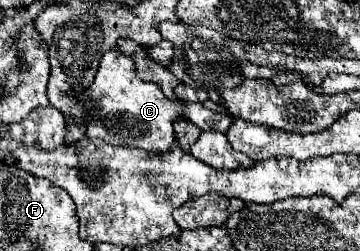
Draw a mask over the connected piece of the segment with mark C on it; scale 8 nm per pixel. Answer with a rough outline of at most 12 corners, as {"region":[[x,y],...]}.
{"region":[[107,52],[71,118],[87,138],[149,152],[173,146],[173,118],[225,132],[231,116],[173,102]]}

